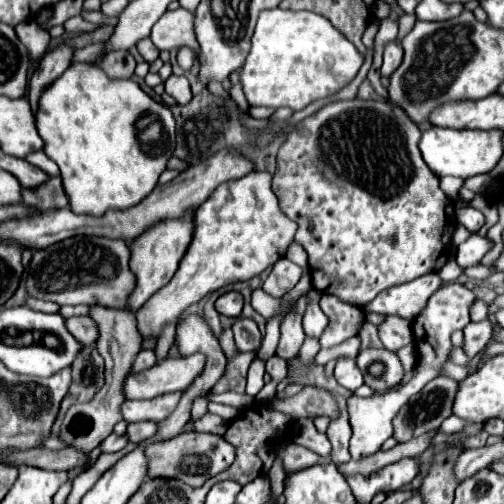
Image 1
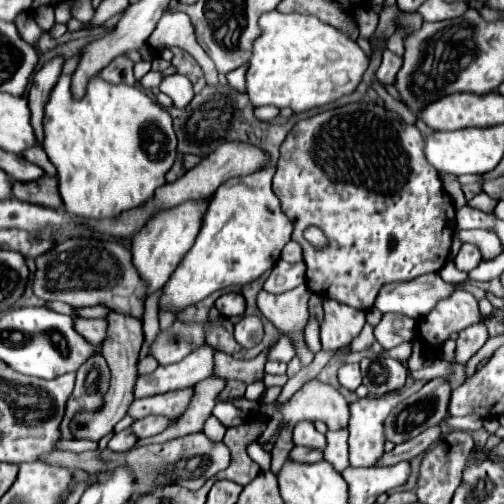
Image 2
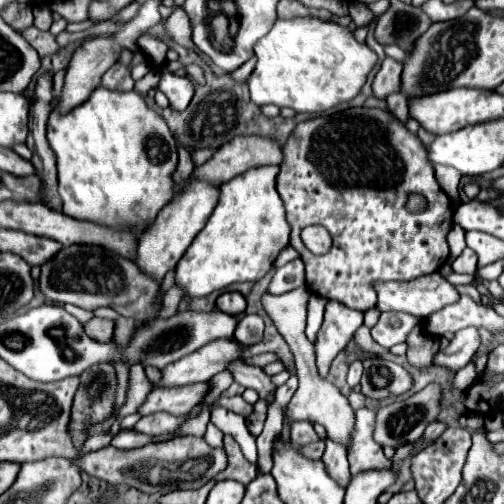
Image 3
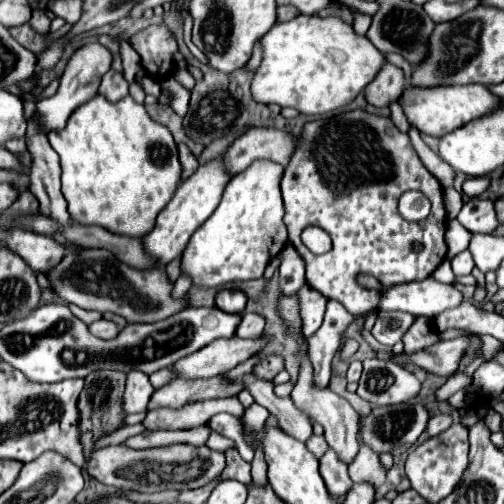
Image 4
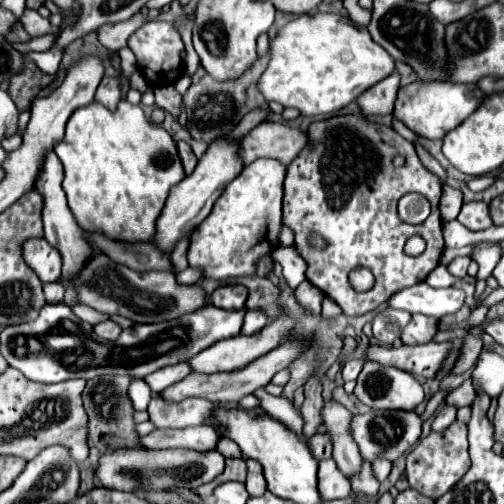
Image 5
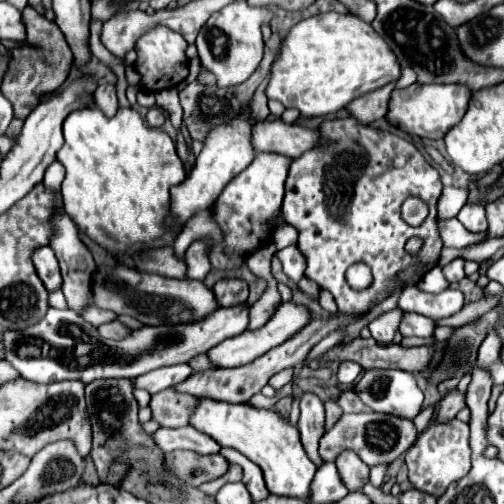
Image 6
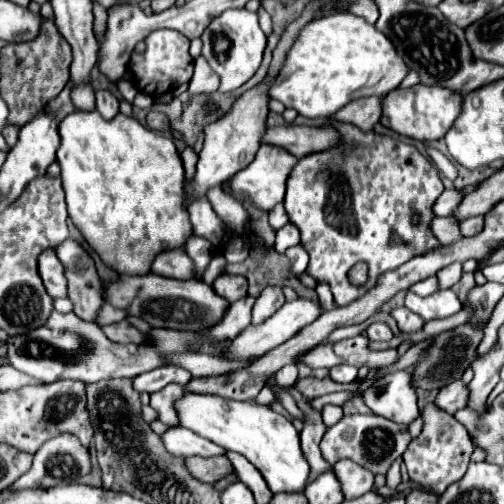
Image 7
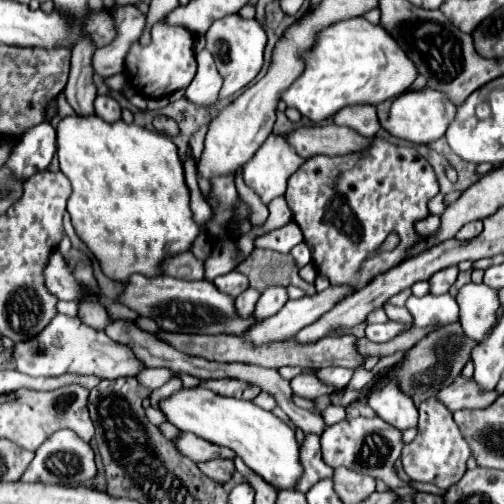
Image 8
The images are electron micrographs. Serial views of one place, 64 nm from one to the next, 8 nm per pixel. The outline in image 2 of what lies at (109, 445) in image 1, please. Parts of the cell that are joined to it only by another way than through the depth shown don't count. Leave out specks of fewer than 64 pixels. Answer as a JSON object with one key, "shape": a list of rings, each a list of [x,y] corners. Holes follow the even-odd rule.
{"shape":[[[126,428],[126,430],[122,430],[122,432],[118,432],[118,434],[114,434],[110,438],[108,450],[112,450],[112,452],[126,452],[126,450],[130,450],[134,446],[134,442],[136,442],[136,436],[132,434],[130,428]]]}

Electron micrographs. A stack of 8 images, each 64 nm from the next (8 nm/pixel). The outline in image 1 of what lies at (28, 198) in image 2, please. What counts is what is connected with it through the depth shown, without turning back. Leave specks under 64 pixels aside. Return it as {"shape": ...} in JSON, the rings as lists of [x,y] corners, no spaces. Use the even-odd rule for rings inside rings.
{"shape":[[[50,178],[40,190],[24,190],[24,204],[30,208],[64,208],[68,206],[68,196],[62,188],[60,178]]]}

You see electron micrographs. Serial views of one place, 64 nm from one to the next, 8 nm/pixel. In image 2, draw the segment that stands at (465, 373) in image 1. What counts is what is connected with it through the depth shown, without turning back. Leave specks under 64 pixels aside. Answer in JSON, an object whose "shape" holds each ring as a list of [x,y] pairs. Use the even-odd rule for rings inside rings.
{"shape":[[[438,357],[429,366],[425,366],[419,370],[409,371],[409,376],[413,379],[428,379],[442,377],[446,378],[453,373],[453,364]]]}

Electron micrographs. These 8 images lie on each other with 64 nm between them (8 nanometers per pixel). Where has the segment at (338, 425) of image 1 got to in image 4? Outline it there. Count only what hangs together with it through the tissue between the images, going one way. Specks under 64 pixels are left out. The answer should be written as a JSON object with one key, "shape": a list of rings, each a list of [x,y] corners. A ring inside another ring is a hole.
{"shape":[[[328,448],[326,454],[320,458],[320,474],[324,476],[324,482],[332,488],[332,492],[336,492],[336,496],[340,498],[344,498],[348,488],[352,486],[348,464],[344,464],[344,460],[340,460],[340,456],[332,448]]]}

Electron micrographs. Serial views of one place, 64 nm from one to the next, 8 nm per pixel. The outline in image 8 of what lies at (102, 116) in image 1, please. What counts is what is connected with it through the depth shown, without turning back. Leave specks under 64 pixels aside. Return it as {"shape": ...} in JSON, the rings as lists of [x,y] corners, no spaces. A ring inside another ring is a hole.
{"shape":[[[66,116],[58,124],[58,160],[62,174],[72,184],[68,198],[68,212],[72,226],[80,240],[98,258],[104,274],[112,280],[124,282],[130,274],[156,276],[164,258],[190,250],[200,228],[192,220],[190,192],[184,184],[184,168],[178,150],[170,138],[146,130],[138,124],[104,122],[100,116]]]}

